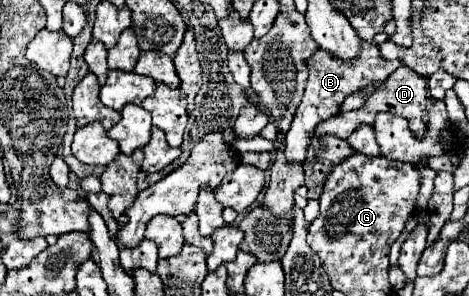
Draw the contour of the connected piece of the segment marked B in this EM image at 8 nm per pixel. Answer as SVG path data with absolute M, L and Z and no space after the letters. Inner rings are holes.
M360 41L360 53L350 61L342 61L342 59L330 55L328 51L318 49L314 53L314 57L310 57L310 61L308 61L308 73L310 75L308 75L306 91L304 91L302 103L296 111L294 123L292 123L290 131L286 133L286 139L288 139L286 159L290 163L304 163L306 147L308 147L318 123L322 123L324 119L334 117L338 111L344 113L344 111L350 111L350 109L356 109L358 105L362 105L366 95L370 95L374 91L374 89L366 89L366 87L382 85L386 81L386 77L390 77L390 73L394 73L398 69L398 65L402 65L402 63L380 59L378 57L378 45L372 45L368 41ZM356 91L360 91L360 93L356 93Z

